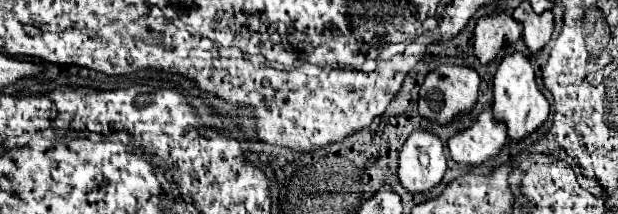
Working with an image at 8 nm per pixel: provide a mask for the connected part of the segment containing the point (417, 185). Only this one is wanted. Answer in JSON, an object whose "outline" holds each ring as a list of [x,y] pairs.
{"outline":[[[429,128],[409,134],[399,152],[399,180],[407,192],[427,192],[437,186],[447,170],[443,140]]]}

